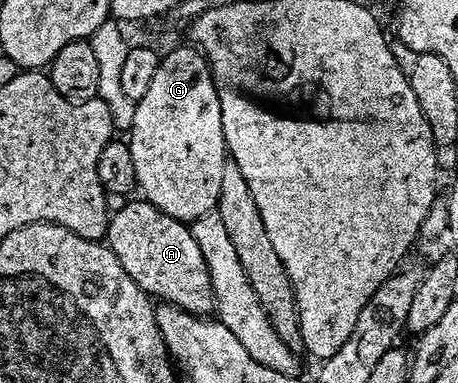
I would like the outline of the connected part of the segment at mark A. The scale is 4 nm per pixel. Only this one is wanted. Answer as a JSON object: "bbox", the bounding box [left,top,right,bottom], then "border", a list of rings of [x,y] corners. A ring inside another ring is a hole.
{"bbox":[107,201,212,316],"border":[[[133,201],[122,202],[125,204],[114,215],[112,212],[107,223],[107,245],[115,253],[115,257],[119,257],[119,265],[123,265],[123,269],[139,285],[139,289],[143,289],[145,294],[154,300],[178,307],[192,315],[208,316],[212,306],[212,291],[205,262],[199,253],[199,247],[195,245],[195,237],[191,237],[188,226],[177,219],[167,217],[167,213],[163,213],[155,205],[144,201],[129,202]]]}

